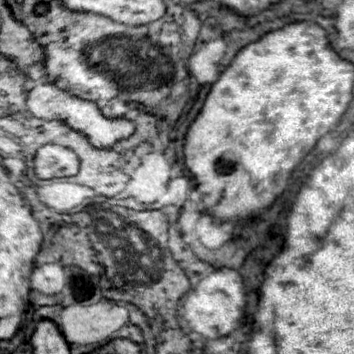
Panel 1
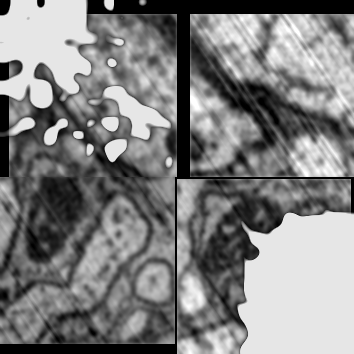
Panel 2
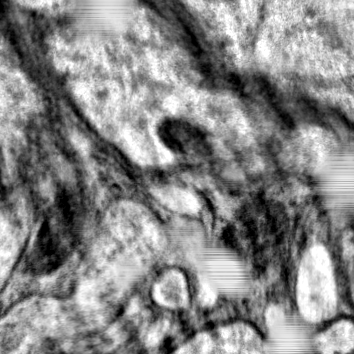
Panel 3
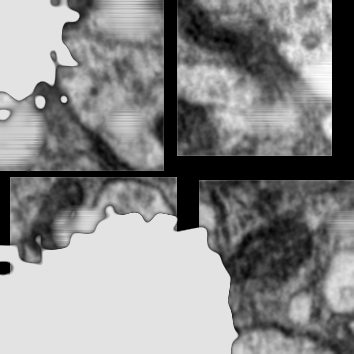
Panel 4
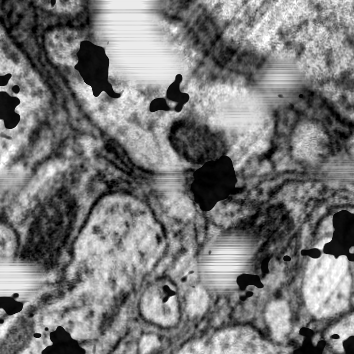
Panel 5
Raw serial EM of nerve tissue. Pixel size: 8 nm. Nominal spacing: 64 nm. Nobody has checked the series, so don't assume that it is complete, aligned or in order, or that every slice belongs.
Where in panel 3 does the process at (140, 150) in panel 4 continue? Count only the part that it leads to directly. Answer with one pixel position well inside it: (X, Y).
(133, 81)

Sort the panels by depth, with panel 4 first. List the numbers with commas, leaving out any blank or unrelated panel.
4, 5, 3, 2, 1

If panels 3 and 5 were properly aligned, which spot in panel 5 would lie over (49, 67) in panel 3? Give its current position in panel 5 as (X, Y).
(45, 59)

